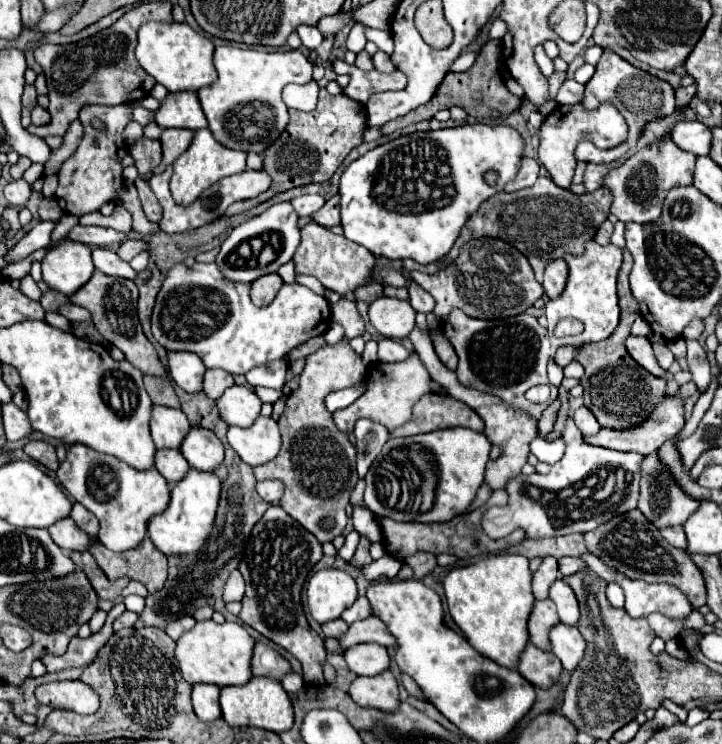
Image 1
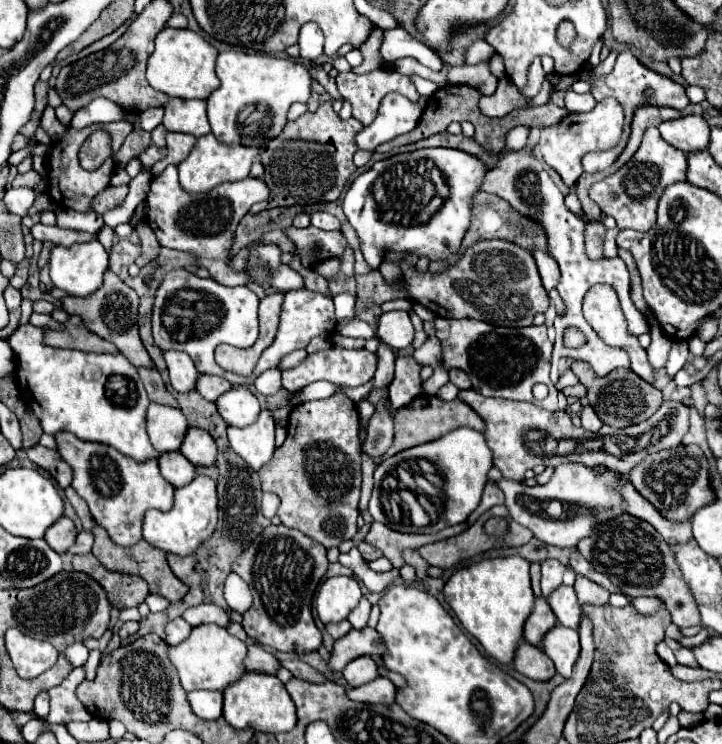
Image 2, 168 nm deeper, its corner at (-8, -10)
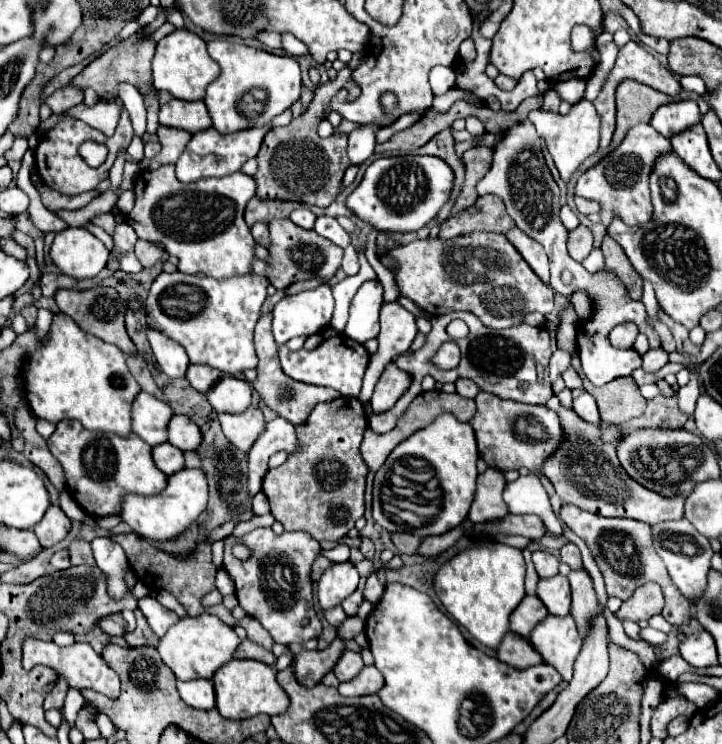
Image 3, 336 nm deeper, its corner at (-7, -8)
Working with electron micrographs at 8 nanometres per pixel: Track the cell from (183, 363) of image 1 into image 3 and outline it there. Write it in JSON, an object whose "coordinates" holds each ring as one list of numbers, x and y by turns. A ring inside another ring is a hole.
{"coordinates":[[147,328,147,340,151,344,151,350,153,350,153,356,155,356,157,364,161,366,161,370,169,378,185,376,189,358,185,354,185,348,179,342,175,342,167,334,157,332,153,328]]}

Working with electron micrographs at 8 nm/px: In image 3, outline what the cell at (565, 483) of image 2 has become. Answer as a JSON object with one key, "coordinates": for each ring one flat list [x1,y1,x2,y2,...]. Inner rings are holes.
{"coordinates":[[487,468,487,472,479,474,477,492,469,510,469,520,473,524,503,518,507,514,507,506,503,504,501,496,503,488,505,488,505,478,499,470]]}

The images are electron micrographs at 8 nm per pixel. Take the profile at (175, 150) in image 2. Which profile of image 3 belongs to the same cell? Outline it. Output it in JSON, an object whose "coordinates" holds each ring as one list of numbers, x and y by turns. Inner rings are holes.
{"coordinates":[[159,126,157,136,159,136,159,142,161,142,161,152,153,158,145,158,141,162,141,168,155,170,163,164,175,164,177,158,181,156,181,152,183,152,183,148,191,140,191,134,187,130,167,128,167,126]]}

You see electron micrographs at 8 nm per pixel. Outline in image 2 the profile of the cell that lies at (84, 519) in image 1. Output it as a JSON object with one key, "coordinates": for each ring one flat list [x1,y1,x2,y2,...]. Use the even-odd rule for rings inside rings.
{"coordinates":[[82,530,68,554,88,554,92,550,92,544,94,544,94,534,90,530]]}

